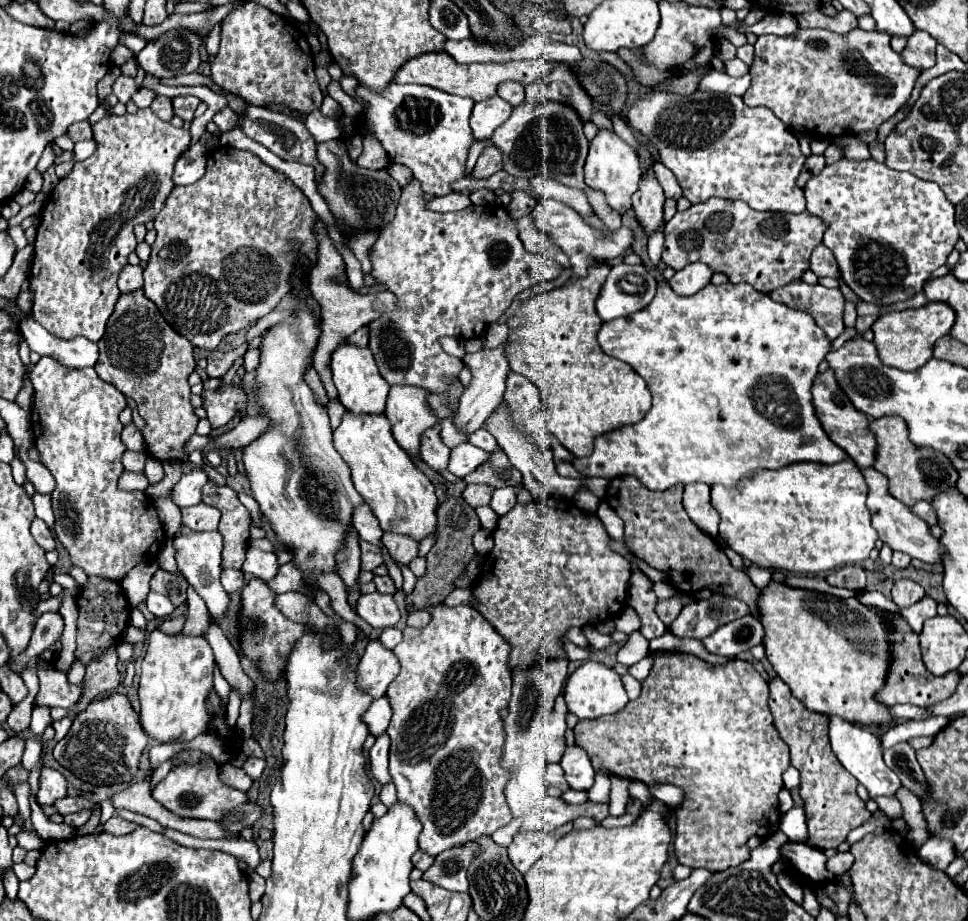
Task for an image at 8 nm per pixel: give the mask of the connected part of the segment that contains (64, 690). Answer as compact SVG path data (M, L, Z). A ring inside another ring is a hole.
M32 659L28 667L36 667L38 679L40 679L40 693L36 697L38 705L48 707L64 707L68 709L82 697L82 685L70 685L66 673L58 671L54 663L38 663L38 659Z

